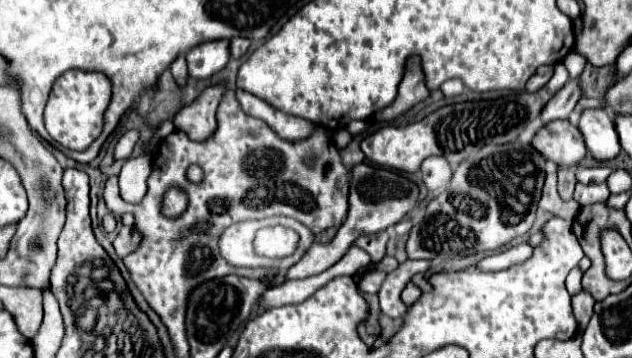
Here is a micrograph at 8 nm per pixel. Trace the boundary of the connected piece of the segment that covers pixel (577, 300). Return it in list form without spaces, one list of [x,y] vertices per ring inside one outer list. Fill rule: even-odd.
[[[581,291],[579,295],[575,295],[573,299],[573,313],[575,313],[575,319],[579,323],[581,329],[587,327],[587,323],[591,321],[591,313],[593,313],[593,305],[595,301],[591,299],[591,295],[587,291]]]

